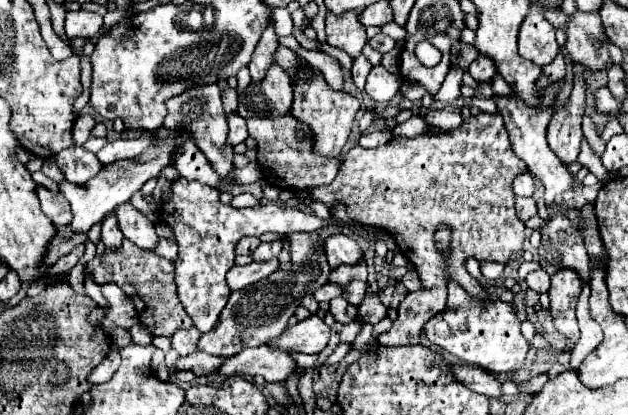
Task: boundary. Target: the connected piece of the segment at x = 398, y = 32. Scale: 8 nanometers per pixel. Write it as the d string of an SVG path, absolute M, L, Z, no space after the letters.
M392 20L392 22L388 22L388 24L382 26L382 32L388 34L390 38L394 38L400 46L404 46L404 42L406 42L406 30L404 30L404 26L398 26L398 24Z

